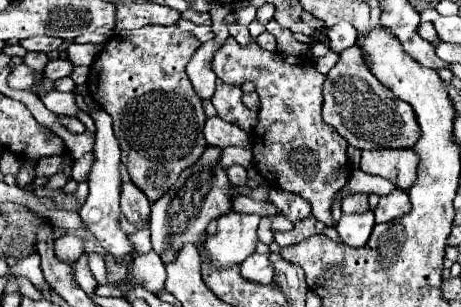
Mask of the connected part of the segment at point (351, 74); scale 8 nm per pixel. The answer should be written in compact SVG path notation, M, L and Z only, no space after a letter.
M358 46L340 52L340 62L328 72L324 82L322 116L326 124L334 126L346 138L346 142L358 150L406 148L414 146L420 138L420 126L412 106L408 106L404 100L388 98L388 88L384 88L366 68L362 50Z

